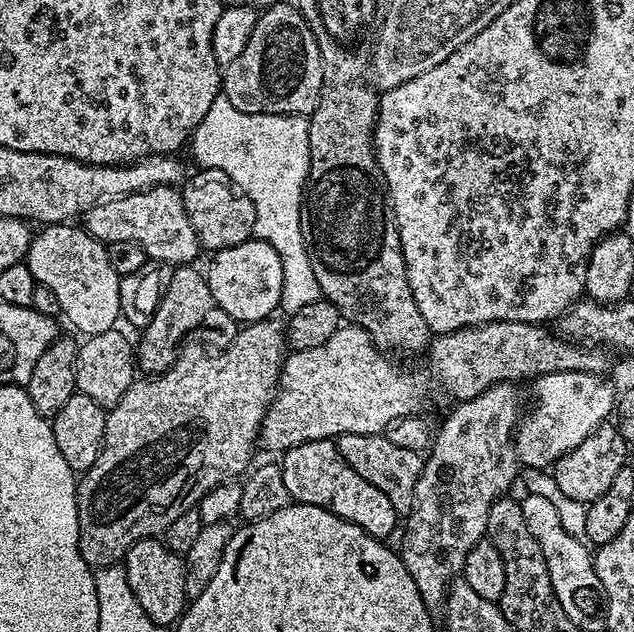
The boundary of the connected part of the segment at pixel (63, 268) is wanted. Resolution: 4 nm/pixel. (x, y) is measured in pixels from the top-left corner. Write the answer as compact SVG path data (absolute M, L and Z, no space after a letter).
M75 223L45 224L32 237L32 245L28 248L26 263L30 274L34 274L37 285L41 289L49 288L56 299L58 307L64 311L64 316L77 328L84 332L85 337L102 334L106 330L116 328L120 319L120 278L110 266L107 247L102 241L89 234L87 227L75 228Z

